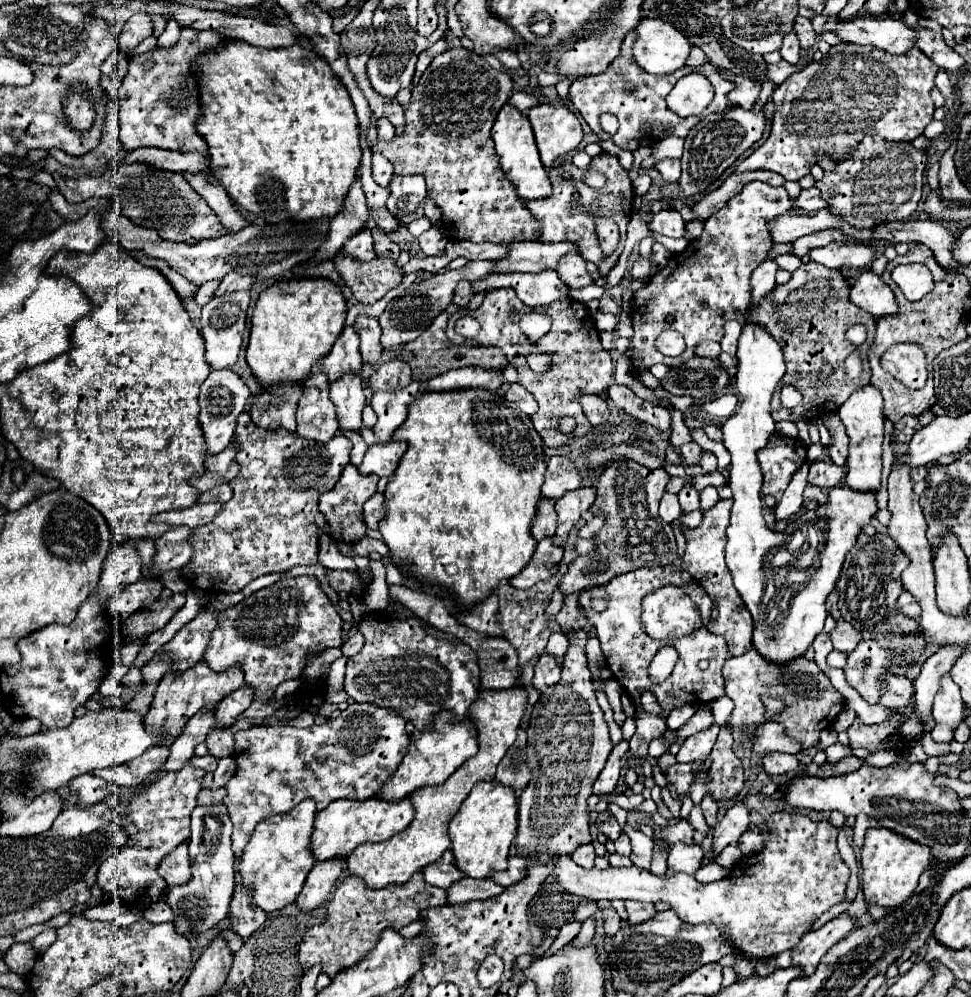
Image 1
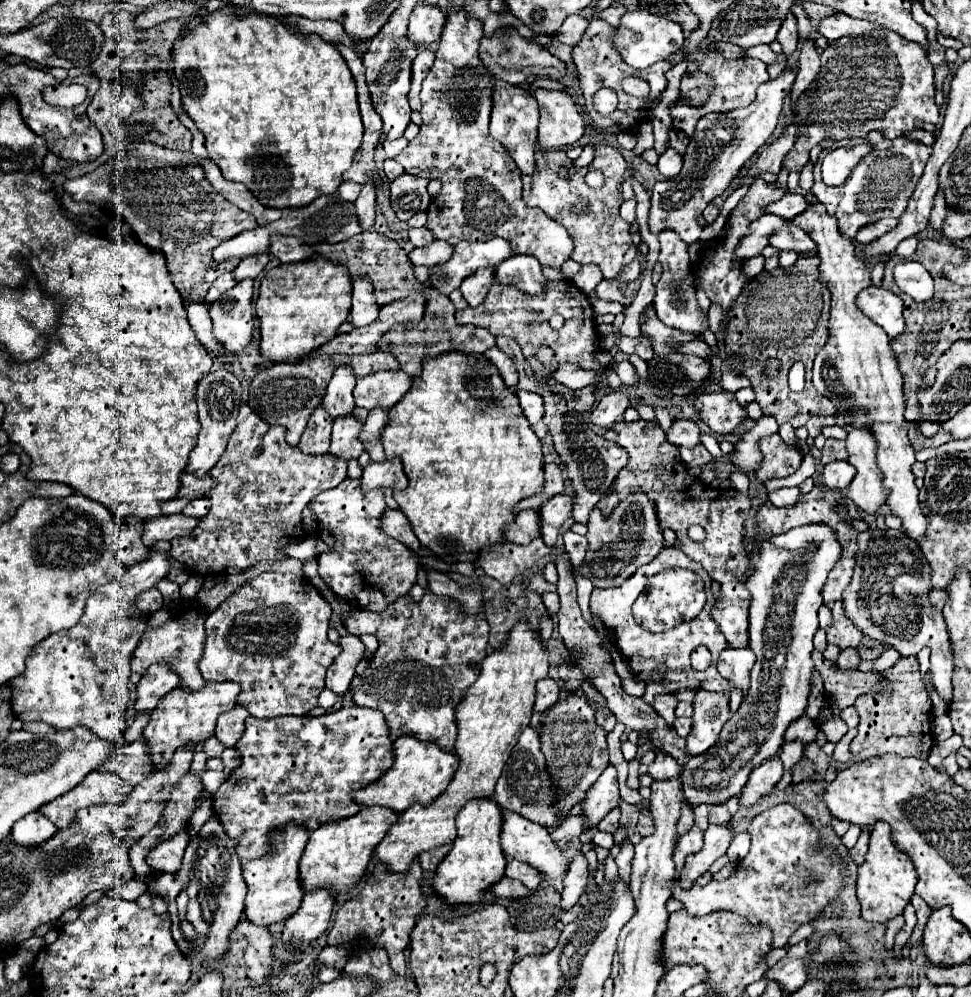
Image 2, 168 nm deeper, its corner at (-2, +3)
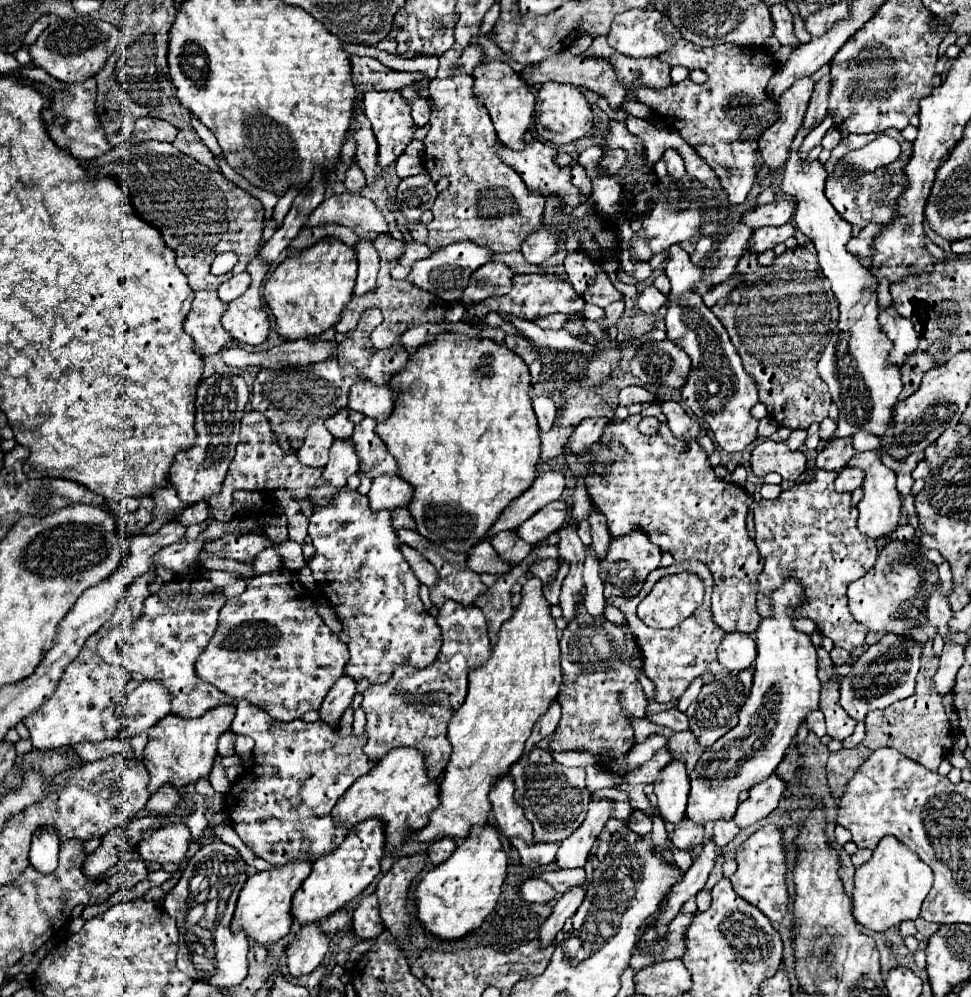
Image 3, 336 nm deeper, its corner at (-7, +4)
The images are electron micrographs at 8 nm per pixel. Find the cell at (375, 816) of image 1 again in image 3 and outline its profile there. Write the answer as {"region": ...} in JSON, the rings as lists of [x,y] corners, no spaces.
{"region":[[[367,819],[367,823],[359,823],[359,827],[353,827],[349,831],[339,849],[313,863],[311,875],[305,879],[303,887],[299,887],[299,891],[293,895],[291,905],[293,921],[299,925],[309,925],[339,911],[353,897],[361,895],[363,889],[379,875],[381,859],[383,859],[383,825],[379,823],[379,819]]]}

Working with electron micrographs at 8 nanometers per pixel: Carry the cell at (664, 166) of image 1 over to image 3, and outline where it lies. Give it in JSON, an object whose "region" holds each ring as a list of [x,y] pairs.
{"region":[[[667,149],[665,153],[663,153],[663,157],[661,157],[665,163],[667,163],[667,169],[669,169],[669,175],[673,177],[673,179],[683,179],[685,177],[685,163],[683,163],[683,159],[681,159],[681,155],[677,153],[677,151],[673,151],[673,149]]]}

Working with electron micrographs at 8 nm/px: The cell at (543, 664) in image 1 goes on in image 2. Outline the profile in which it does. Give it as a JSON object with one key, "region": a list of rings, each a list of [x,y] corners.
{"region":[[[546,676],[546,678],[538,680],[534,710],[544,712],[546,708],[550,708],[550,704],[554,704],[558,700],[558,694],[560,694],[560,686],[552,676]]]}

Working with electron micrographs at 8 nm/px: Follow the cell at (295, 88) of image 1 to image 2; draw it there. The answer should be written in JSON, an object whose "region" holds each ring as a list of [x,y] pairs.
{"region":[[[218,10],[218,12],[206,16],[206,24],[202,28],[194,28],[194,32],[182,34],[174,42],[172,52],[174,52],[172,54],[174,72],[180,82],[182,108],[196,122],[198,130],[206,136],[208,156],[222,170],[226,180],[244,182],[260,204],[264,204],[268,208],[278,208],[278,210],[306,206],[306,204],[310,204],[310,200],[318,198],[320,194],[334,194],[340,188],[340,184],[344,182],[342,174],[352,166],[352,158],[362,144],[362,120],[360,120],[358,102],[356,102],[354,78],[350,76],[350,70],[346,68],[346,62],[342,60],[340,52],[332,44],[324,42],[316,34],[300,34],[296,30],[290,30],[284,24],[280,24],[276,18],[266,16],[266,14],[250,12],[250,16],[246,16],[246,18],[236,18],[228,10]]]}

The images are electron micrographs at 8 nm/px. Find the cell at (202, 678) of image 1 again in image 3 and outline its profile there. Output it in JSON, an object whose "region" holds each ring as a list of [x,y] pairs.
{"region":[[[219,705],[211,709],[207,715],[203,715],[203,719],[171,719],[169,715],[167,719],[161,719],[149,731],[149,743],[143,751],[143,763],[151,777],[147,791],[155,793],[161,785],[171,785],[173,789],[181,791],[187,785],[207,777],[217,757],[217,739],[219,735],[229,731],[233,713],[233,705]]]}

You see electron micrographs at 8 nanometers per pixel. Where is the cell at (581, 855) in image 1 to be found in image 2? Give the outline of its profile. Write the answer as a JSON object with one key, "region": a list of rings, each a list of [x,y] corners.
{"region":[[[576,852],[576,856],[570,862],[570,868],[564,876],[562,910],[568,910],[578,902],[578,898],[584,892],[586,884],[588,884],[588,860],[586,860],[584,852]]]}

